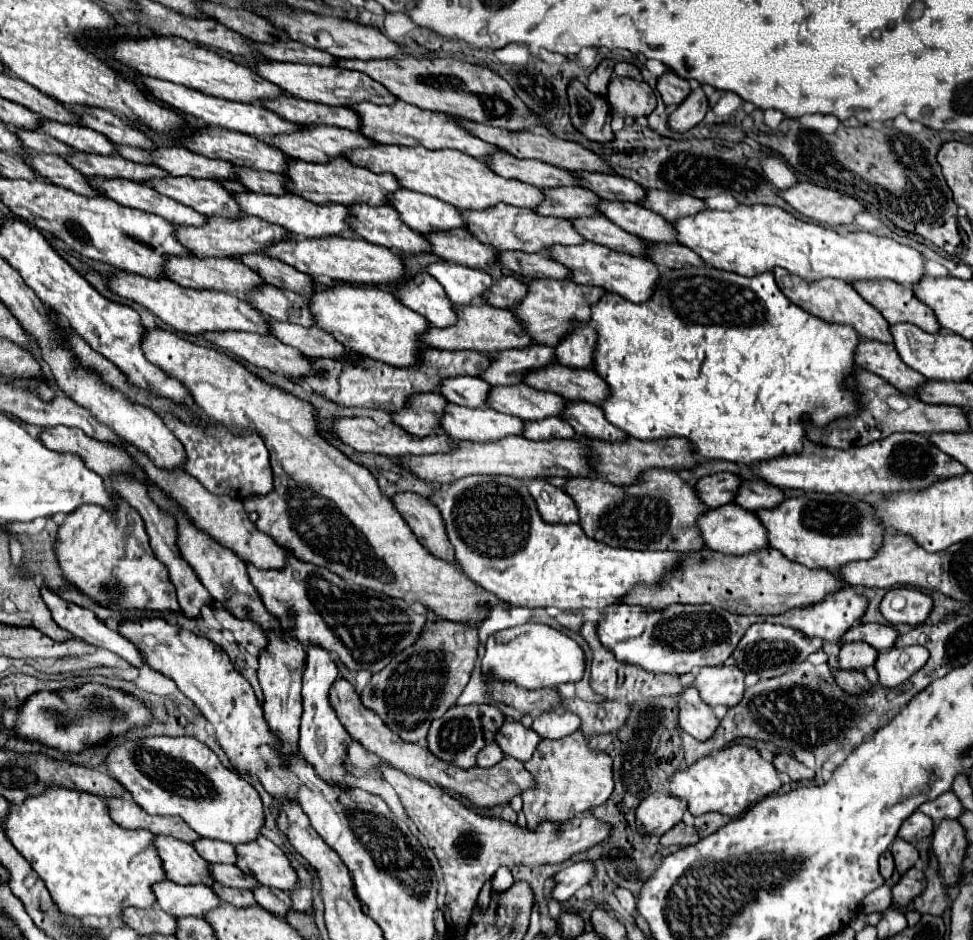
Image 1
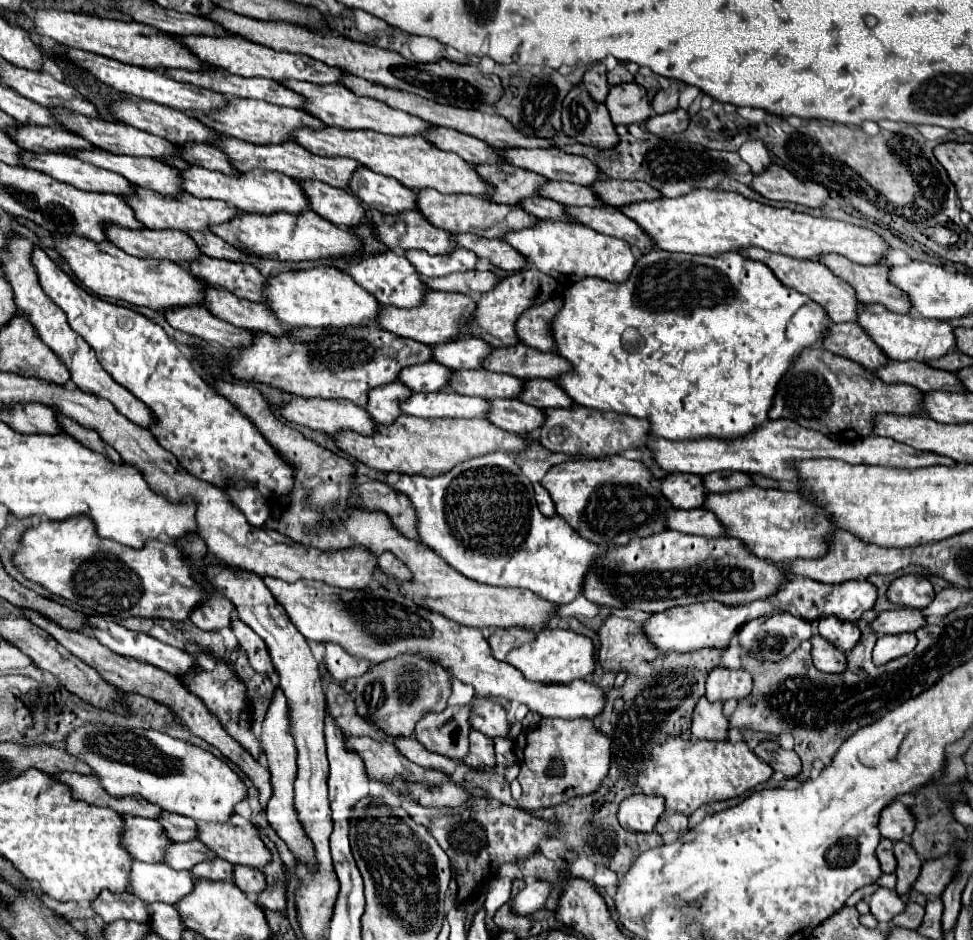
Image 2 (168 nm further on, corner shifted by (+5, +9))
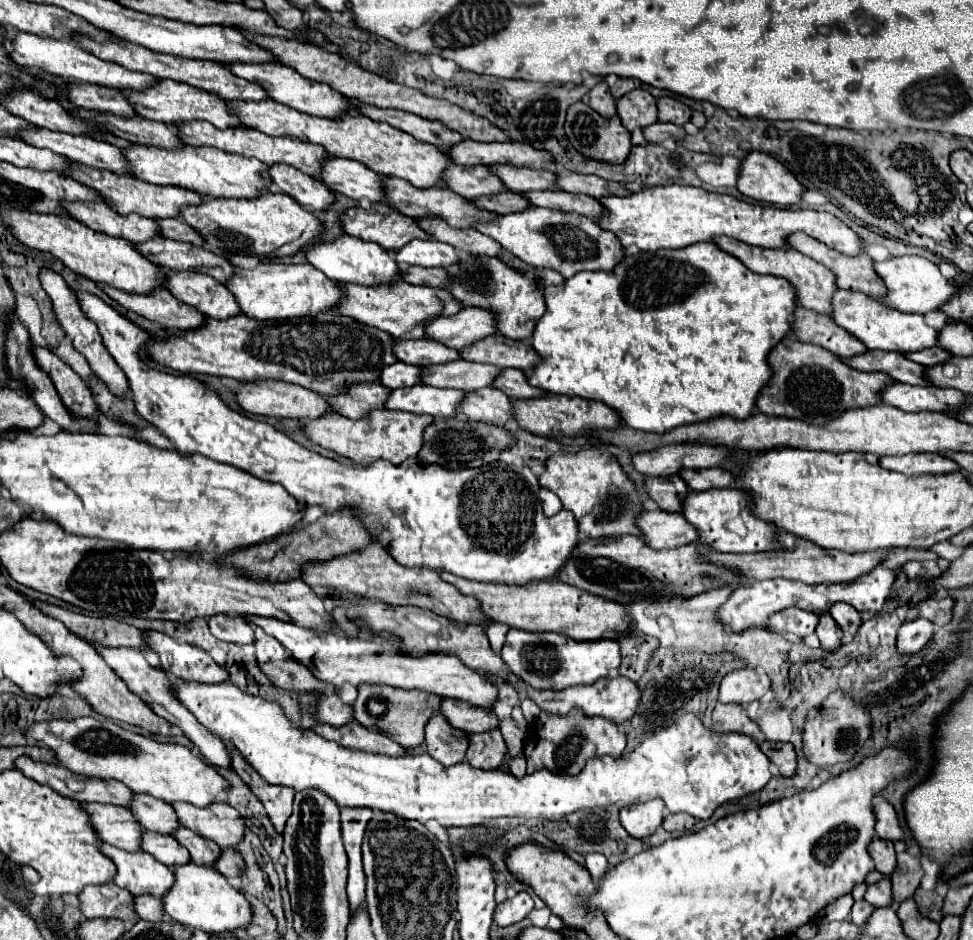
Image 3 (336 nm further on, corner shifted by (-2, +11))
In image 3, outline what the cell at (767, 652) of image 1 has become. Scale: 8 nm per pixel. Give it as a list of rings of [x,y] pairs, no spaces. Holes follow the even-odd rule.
[[[789,607],[787,611],[779,611],[769,617],[767,629],[775,635],[795,635],[807,637],[815,633],[819,617],[811,611],[799,611],[797,607]]]

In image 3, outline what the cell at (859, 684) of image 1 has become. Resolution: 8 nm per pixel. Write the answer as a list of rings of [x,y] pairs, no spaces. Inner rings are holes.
[[[827,613],[819,615],[819,625],[817,625],[815,633],[825,651],[837,651],[841,647],[843,631],[839,631],[839,627],[835,627],[835,621],[831,619],[831,615],[827,615]]]

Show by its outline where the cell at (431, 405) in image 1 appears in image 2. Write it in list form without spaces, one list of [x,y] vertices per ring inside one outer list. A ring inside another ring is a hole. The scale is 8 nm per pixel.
[[[400,381],[380,385],[368,393],[368,405],[364,409],[376,423],[390,425],[400,415],[400,403],[406,401],[410,393],[412,391],[408,391],[408,387],[404,387]]]

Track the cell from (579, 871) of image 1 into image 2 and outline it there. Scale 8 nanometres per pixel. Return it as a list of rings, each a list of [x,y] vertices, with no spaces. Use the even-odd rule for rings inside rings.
[[[532,879],[526,881],[526,887],[510,901],[512,913],[514,913],[514,915],[522,915],[522,917],[532,915],[534,911],[538,911],[538,909],[544,905],[544,901],[546,901],[550,889],[552,889],[550,883],[536,881],[536,879],[534,879],[534,881],[532,881]]]

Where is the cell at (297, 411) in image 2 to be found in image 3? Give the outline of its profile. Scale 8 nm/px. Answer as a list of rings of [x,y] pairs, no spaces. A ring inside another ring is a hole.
[[[255,381],[247,383],[245,387],[237,389],[237,401],[245,411],[259,413],[259,415],[273,415],[273,417],[285,417],[285,419],[319,419],[327,413],[335,413],[335,409],[329,405],[329,401],[311,389],[291,385],[291,383],[275,383],[275,381]]]

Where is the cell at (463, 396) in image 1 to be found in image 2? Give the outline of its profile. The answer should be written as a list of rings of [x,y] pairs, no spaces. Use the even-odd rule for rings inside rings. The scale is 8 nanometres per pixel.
[[[428,361],[424,365],[412,365],[408,369],[402,369],[398,379],[410,391],[440,391],[440,389],[446,389],[450,375],[452,375],[452,369],[438,365],[434,361]]]

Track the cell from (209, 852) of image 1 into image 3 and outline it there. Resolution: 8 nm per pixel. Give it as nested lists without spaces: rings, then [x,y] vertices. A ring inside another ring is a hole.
[[[135,795],[135,803],[129,809],[147,831],[173,835],[181,825],[175,809],[169,803],[151,799],[151,795]]]

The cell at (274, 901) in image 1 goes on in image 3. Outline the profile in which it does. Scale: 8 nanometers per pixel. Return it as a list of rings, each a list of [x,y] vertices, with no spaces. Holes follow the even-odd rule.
[[[223,849],[223,859],[219,859],[219,867],[215,867],[217,871],[221,871],[225,877],[239,877],[245,871],[245,861],[239,855],[239,851],[235,849]]]

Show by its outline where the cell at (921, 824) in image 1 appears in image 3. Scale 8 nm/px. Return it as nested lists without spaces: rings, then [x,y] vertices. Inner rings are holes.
[[[883,797],[875,799],[875,817],[877,825],[875,831],[881,839],[891,839],[897,841],[903,837],[903,827],[899,823],[899,815],[891,803],[887,803]]]

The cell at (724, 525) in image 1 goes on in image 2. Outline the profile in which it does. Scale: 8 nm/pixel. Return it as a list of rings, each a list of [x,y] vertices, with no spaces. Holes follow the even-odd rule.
[[[672,509],[668,511],[668,529],[686,533],[686,535],[704,535],[704,537],[722,537],[724,527],[718,519],[706,509]]]

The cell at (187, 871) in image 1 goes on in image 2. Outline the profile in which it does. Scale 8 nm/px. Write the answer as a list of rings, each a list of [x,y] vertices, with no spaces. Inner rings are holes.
[[[120,815],[124,819],[122,845],[136,861],[146,863],[162,863],[164,849],[168,847],[168,837],[162,833],[164,829],[156,825],[156,819]]]

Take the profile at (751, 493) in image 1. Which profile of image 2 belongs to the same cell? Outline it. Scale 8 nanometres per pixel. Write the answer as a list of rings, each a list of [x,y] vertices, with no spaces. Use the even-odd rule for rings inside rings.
[[[716,471],[704,475],[704,489],[708,489],[708,493],[726,493],[750,485],[752,485],[750,475],[744,475],[740,471]]]

